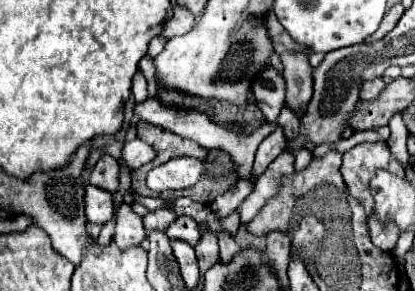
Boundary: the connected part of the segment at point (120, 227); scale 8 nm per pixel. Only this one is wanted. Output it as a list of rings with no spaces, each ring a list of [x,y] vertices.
[[[122,205],[118,211],[118,223],[114,241],[118,247],[126,249],[130,245],[140,245],[146,237],[146,229],[142,225],[142,217],[132,211],[130,205]]]

